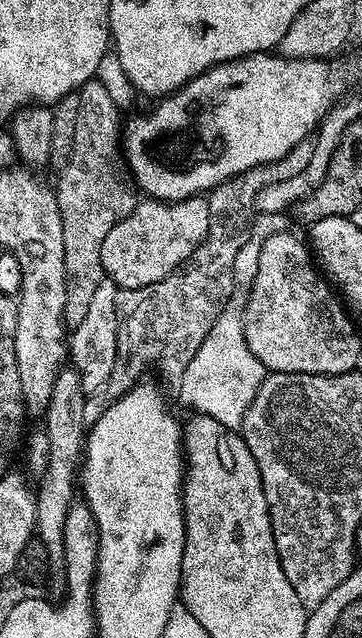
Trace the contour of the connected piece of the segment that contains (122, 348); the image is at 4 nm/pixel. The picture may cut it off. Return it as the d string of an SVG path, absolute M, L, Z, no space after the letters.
M305 141L294 145L286 157L282 157L273 163L266 163L263 167L255 167L249 171L242 171L234 178L219 183L207 196L210 207L210 225L202 244L198 245L194 253L187 258L182 266L176 268L161 281L151 285L142 286L139 289L119 288L116 292L116 316L118 317L118 341L116 342L116 360L114 361L114 373L110 373L110 381L106 388L109 400L125 395L135 383L145 378L144 370L153 363L160 370L160 375L166 382L176 385L186 372L186 367L198 352L202 341L213 328L223 310L226 309L233 292L237 290L238 277L234 273L234 257L238 257L238 249L242 249L245 239L250 234L250 224L254 218L254 208L258 193L262 193L264 187L278 181L293 179L305 174L315 157L316 151L311 147L311 142Z

